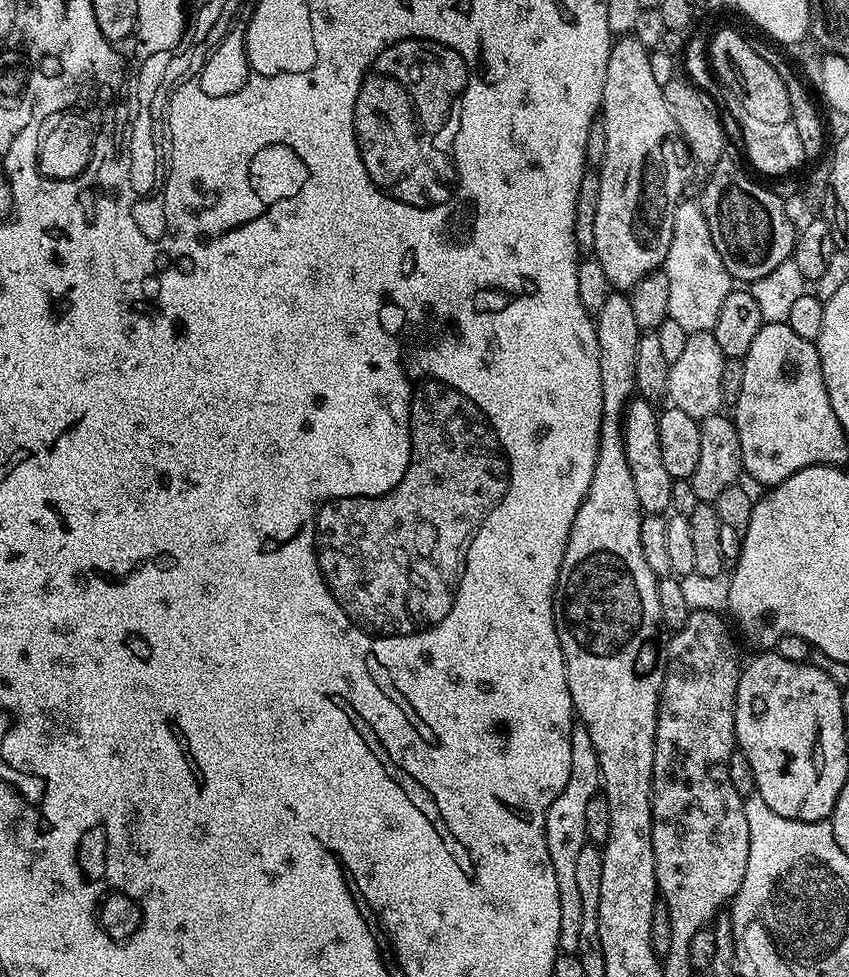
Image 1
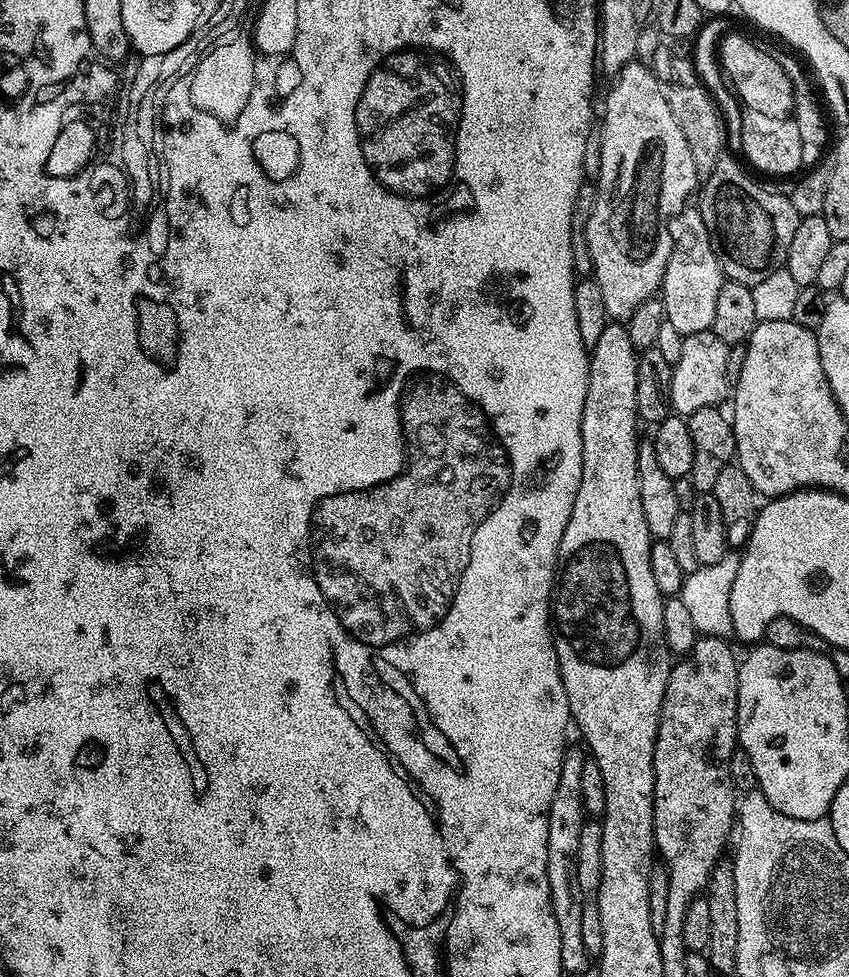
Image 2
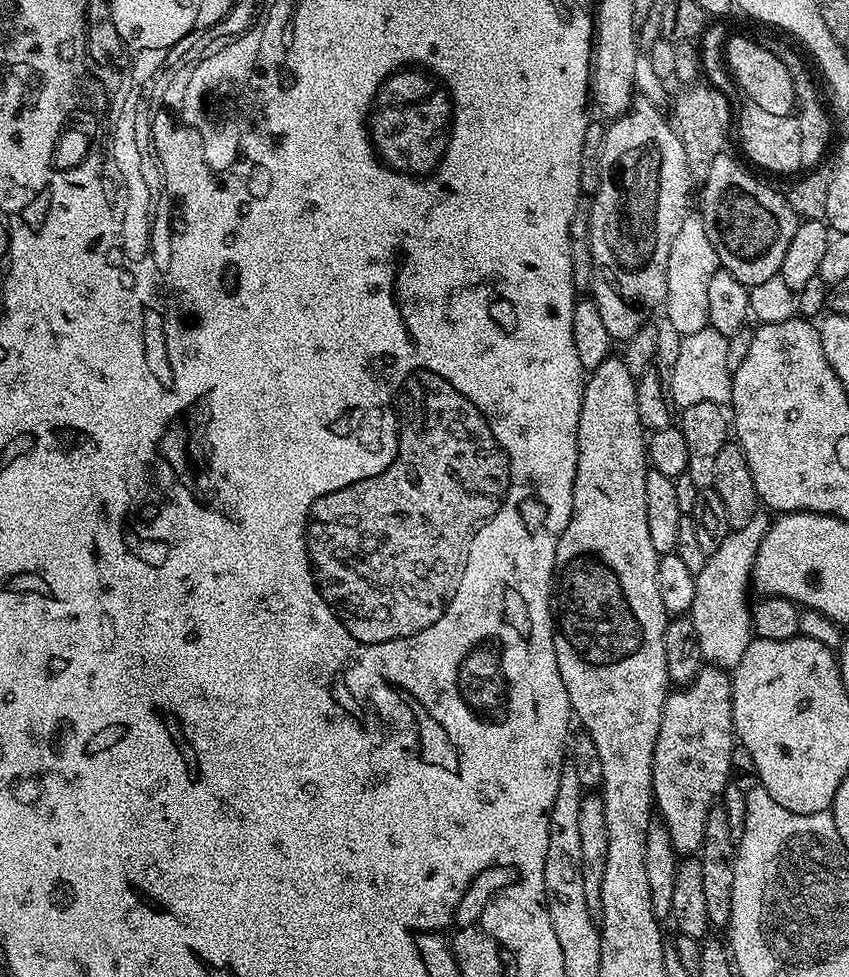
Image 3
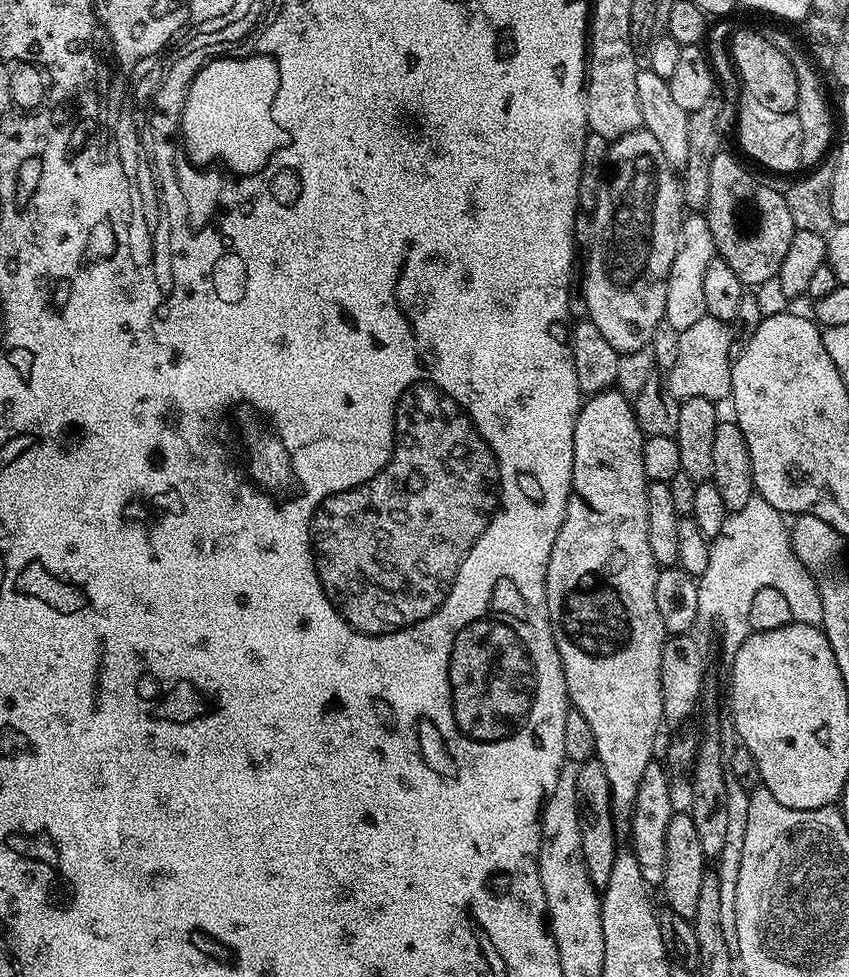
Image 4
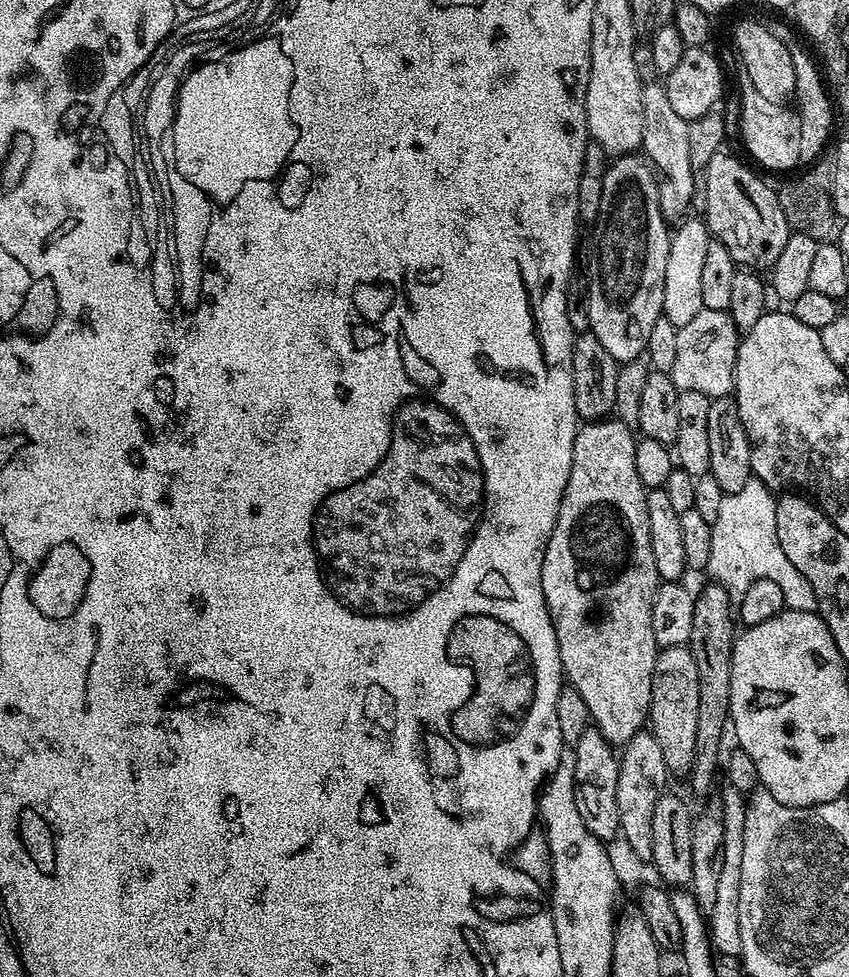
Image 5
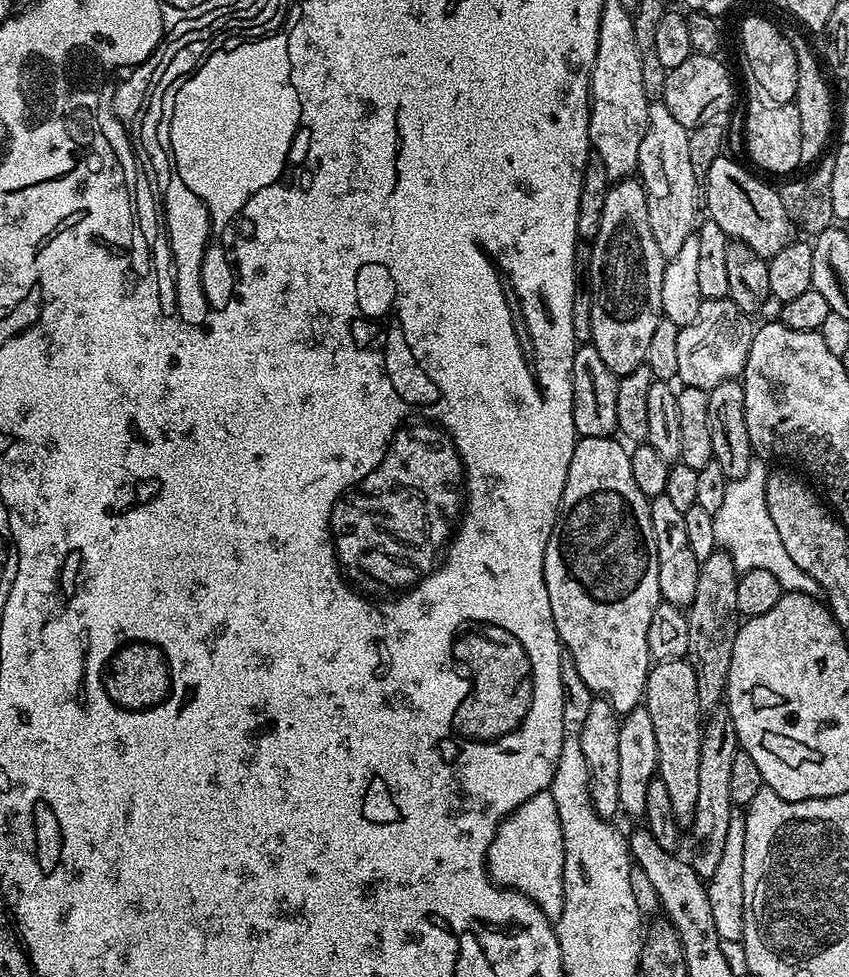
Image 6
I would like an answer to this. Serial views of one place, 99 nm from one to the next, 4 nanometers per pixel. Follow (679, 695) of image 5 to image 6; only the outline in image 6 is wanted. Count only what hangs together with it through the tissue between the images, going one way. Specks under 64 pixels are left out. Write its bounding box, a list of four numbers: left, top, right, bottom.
[642,658,702,826]

